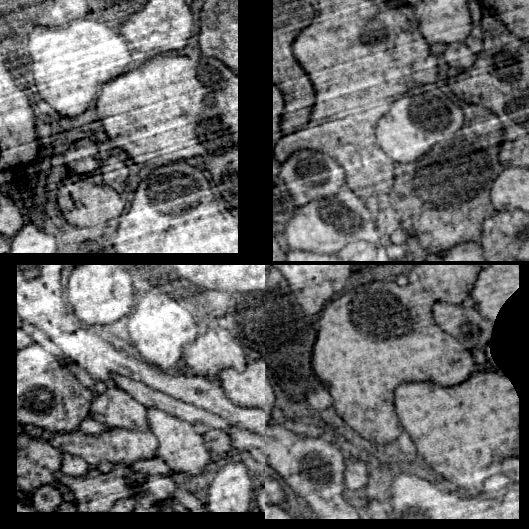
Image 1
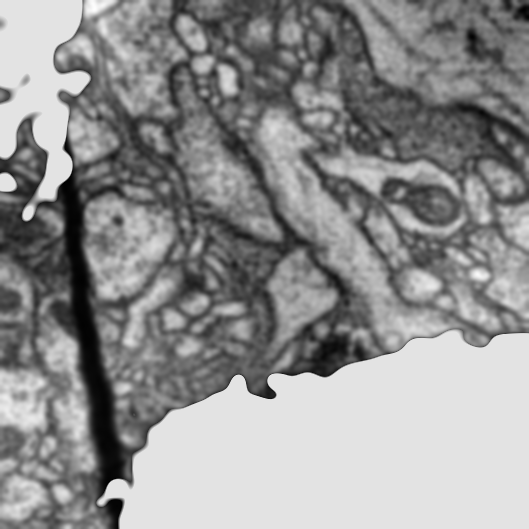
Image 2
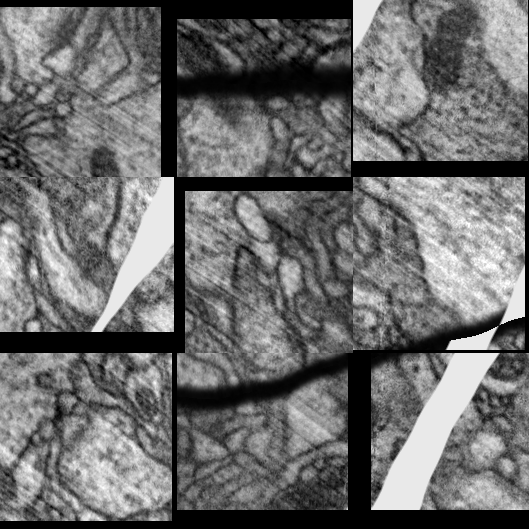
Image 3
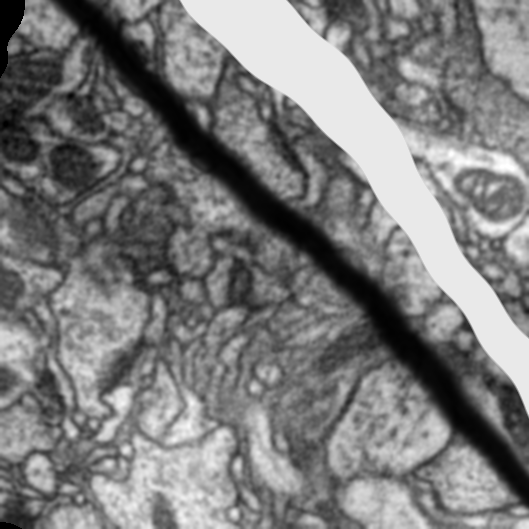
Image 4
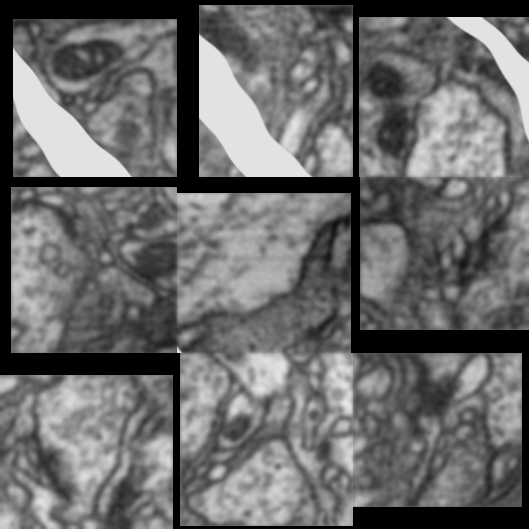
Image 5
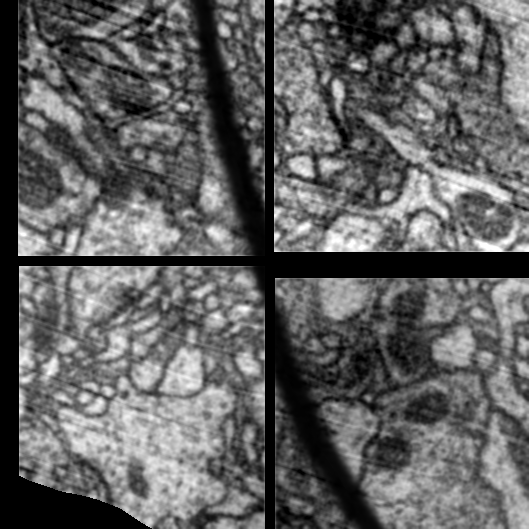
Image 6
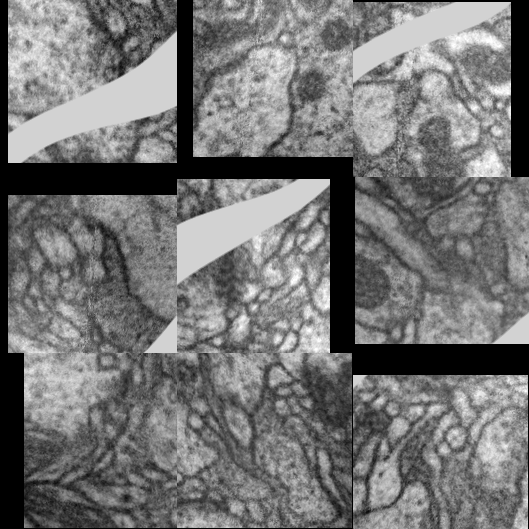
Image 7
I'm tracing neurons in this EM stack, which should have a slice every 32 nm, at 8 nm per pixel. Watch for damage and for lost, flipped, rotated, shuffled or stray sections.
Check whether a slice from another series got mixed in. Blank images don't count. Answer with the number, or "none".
1

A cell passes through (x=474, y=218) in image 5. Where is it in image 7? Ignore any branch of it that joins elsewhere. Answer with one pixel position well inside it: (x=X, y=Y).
(x=118, y=28)

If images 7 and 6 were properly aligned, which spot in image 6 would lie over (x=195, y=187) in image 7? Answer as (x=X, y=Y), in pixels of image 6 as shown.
(x=53, y=273)

